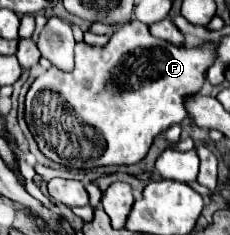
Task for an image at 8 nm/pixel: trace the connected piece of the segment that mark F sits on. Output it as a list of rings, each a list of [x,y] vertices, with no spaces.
[[[141,22],[125,24],[111,36],[107,46],[79,42],[73,72],[63,72],[51,66],[31,84],[25,100],[27,126],[39,150],[57,164],[81,170],[115,166],[115,160],[121,160],[121,154],[131,152],[131,148],[151,148],[153,132],[165,132],[169,126],[187,118],[185,96],[194,95],[203,88],[203,72],[213,60],[213,44],[201,44],[193,50],[175,48],[169,42],[153,38],[149,28]]]

